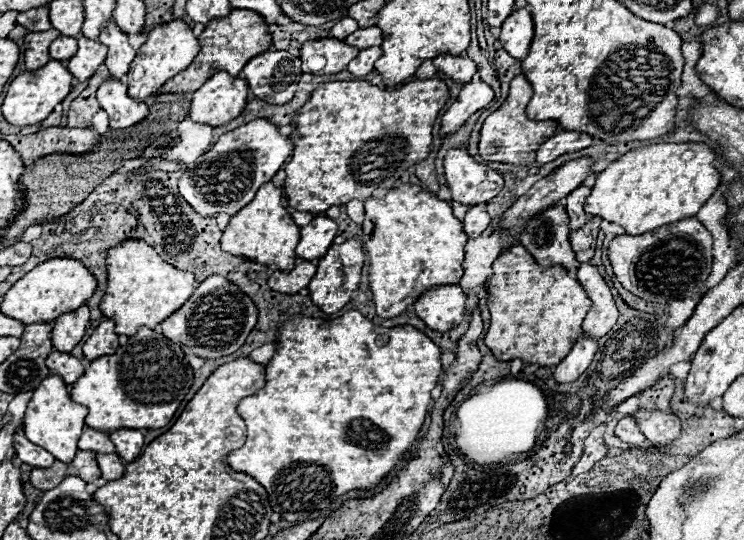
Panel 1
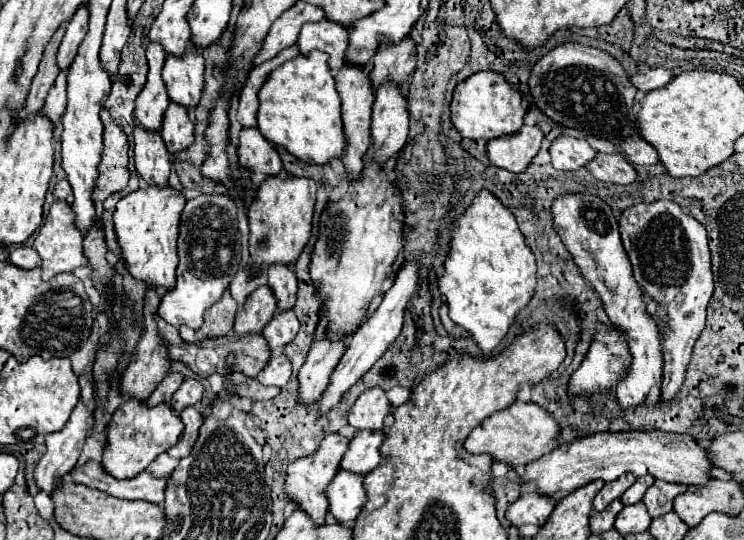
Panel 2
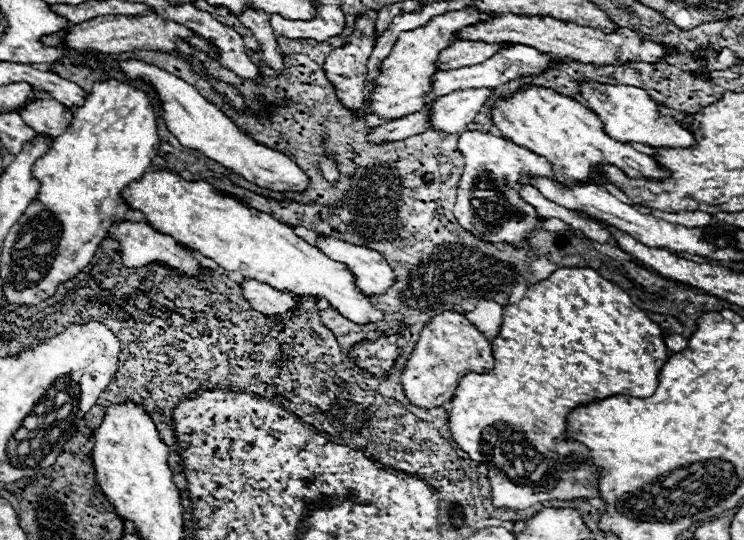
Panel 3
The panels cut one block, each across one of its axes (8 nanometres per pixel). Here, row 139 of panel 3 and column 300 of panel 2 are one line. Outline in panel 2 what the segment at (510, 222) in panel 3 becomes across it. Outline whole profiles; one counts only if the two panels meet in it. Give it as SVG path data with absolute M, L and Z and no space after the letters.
M328 434L320 448L316 450L316 454L294 460L288 468L286 468L286 492L290 500L298 500L298 506L302 510L306 510L312 520L316 520L316 524L322 524L326 520L326 512L328 512L328 496L326 496L326 486L334 480L336 472L340 470L340 460L346 454L350 446L350 438L340 436L340 434Z

